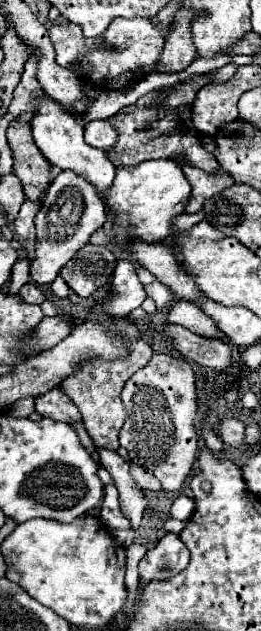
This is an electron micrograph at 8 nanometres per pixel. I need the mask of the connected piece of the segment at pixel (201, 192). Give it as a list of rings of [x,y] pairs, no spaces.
[[[182,165],[188,183],[192,185],[192,197],[190,203],[186,207],[186,213],[198,213],[202,211],[206,199],[218,195],[218,191],[224,191],[226,187],[234,185],[234,179],[230,173],[226,173],[224,169],[218,169],[214,173],[206,173],[202,169],[190,167],[190,165]]]

